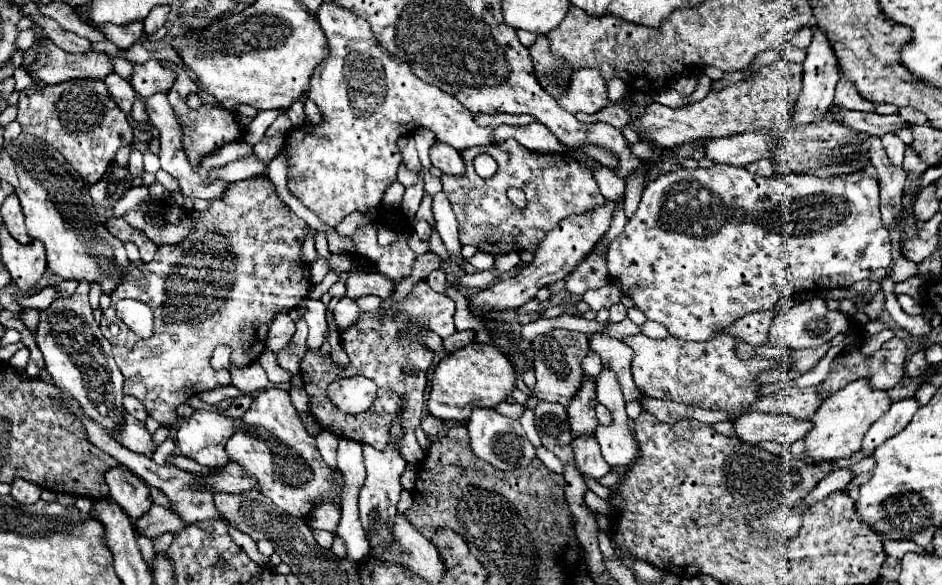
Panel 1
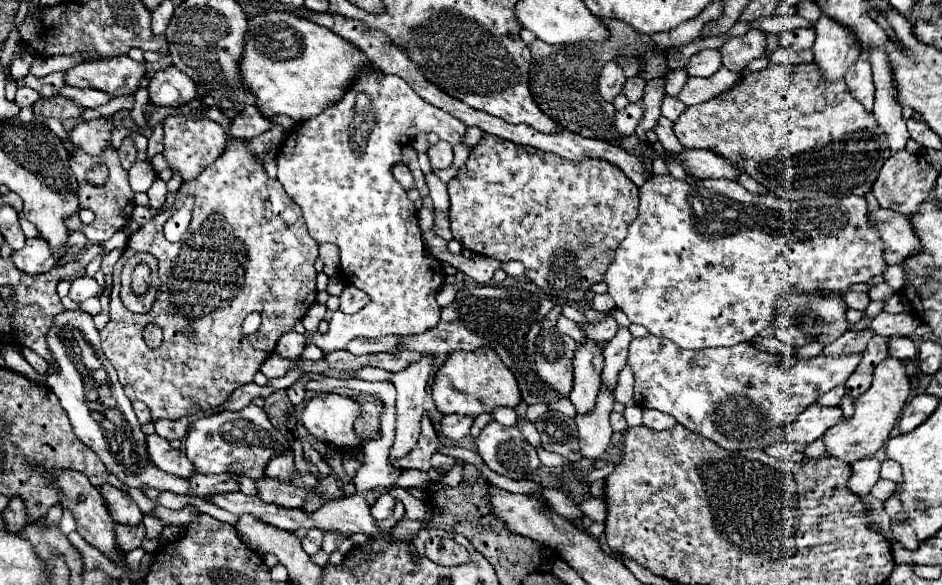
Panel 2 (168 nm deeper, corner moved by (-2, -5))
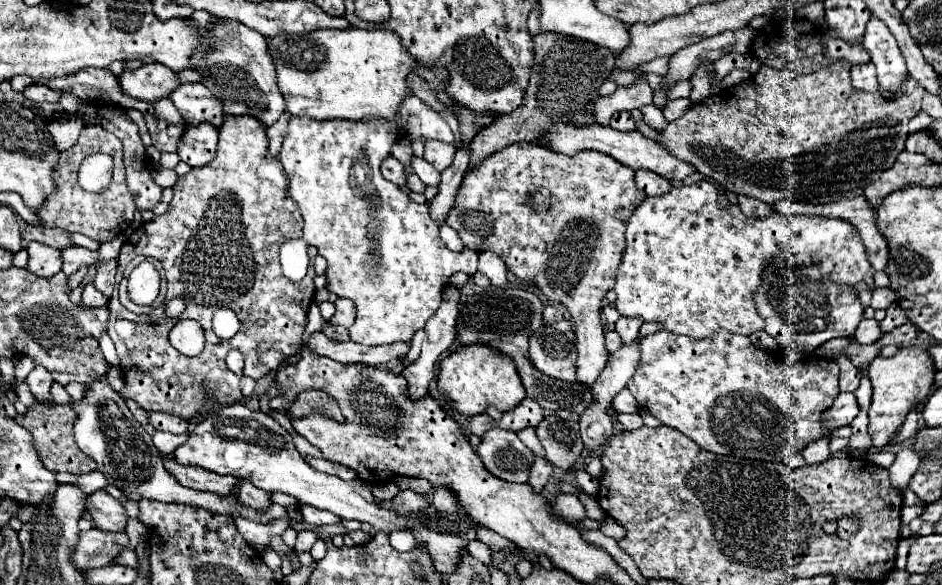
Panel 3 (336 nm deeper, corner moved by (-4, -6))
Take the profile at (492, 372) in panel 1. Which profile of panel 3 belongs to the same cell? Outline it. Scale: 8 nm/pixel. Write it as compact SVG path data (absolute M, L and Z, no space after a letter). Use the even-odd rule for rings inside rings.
M479 343L463 345L441 361L437 387L451 401L453 409L469 417L485 413L487 407L497 407L501 413L505 413L525 399L525 387L519 379L513 359L501 351Z

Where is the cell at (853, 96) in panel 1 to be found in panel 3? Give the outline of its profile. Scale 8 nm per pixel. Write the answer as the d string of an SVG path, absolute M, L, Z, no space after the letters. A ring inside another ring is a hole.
M873 63L851 67L851 81L853 81L853 87L861 89L861 91L877 91L879 89L879 81L877 81Z

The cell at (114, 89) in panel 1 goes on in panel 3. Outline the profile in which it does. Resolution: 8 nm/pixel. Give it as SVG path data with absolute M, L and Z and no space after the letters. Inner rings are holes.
M31 83L29 87L23 89L23 95L25 95L25 99L35 101L35 103L43 103L43 101L55 103L55 101L59 101L59 93L55 93L53 89L49 89L47 85L41 85L41 83Z

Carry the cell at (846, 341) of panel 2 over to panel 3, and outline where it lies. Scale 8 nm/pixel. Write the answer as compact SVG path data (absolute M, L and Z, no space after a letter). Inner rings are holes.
M907 321L907 323L903 323L901 327L893 329L893 333L881 335L881 339L877 341L877 345L879 345L879 347L885 347L885 345L897 345L897 347L901 347L901 345L913 343L915 337L917 337L917 327Z

